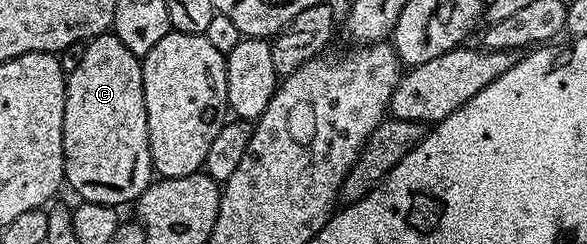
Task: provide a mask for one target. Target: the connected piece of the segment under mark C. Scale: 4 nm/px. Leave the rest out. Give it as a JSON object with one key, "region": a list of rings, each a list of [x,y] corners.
{"region":[[[109,32],[99,34],[97,38],[91,39],[84,46],[84,54],[78,60],[78,68],[74,68],[67,75],[64,88],[64,127],[62,128],[62,140],[64,141],[64,177],[67,185],[73,186],[81,195],[85,202],[97,202],[117,208],[123,207],[123,202],[135,203],[140,197],[140,193],[153,181],[154,171],[152,168],[152,157],[150,156],[150,144],[148,143],[148,121],[146,120],[146,100],[144,99],[144,89],[142,88],[142,62],[122,40],[118,40],[115,33]]]}

